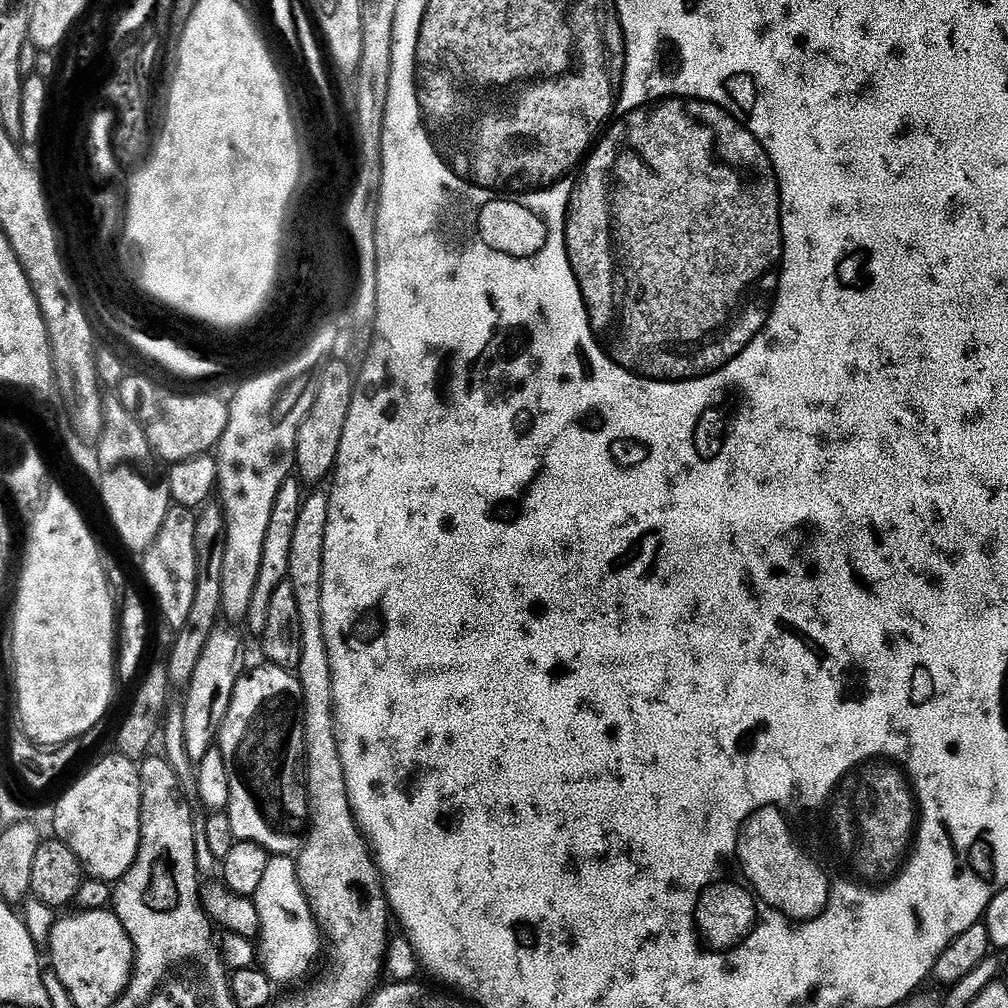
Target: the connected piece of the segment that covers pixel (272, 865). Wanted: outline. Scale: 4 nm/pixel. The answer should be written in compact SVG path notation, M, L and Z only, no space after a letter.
M273 855L269 859L254 901L260 919L258 948L262 953L262 960L264 956L264 972L276 986L292 984L295 980L302 979L320 956L322 929L316 923L308 904L308 895L300 885L300 875L292 856Z

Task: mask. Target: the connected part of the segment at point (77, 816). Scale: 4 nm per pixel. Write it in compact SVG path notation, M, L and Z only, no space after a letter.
M111 754L100 760L85 776L80 776L55 801L56 817L54 818L54 836L62 840L80 859L84 871L91 879L115 882L122 879L134 866L134 858L140 845L140 811L142 810L142 786L140 769L137 761L128 760L125 756Z

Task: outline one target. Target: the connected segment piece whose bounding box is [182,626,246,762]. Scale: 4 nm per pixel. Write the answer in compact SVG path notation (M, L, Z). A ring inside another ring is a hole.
M217 627L210 642L206 642L206 650L202 650L202 658L198 658L198 666L194 666L193 678L186 687L188 694L182 698L185 708L186 754L195 762L201 760L217 743L220 725L228 715L236 684L246 668L243 638L234 629L224 627Z

